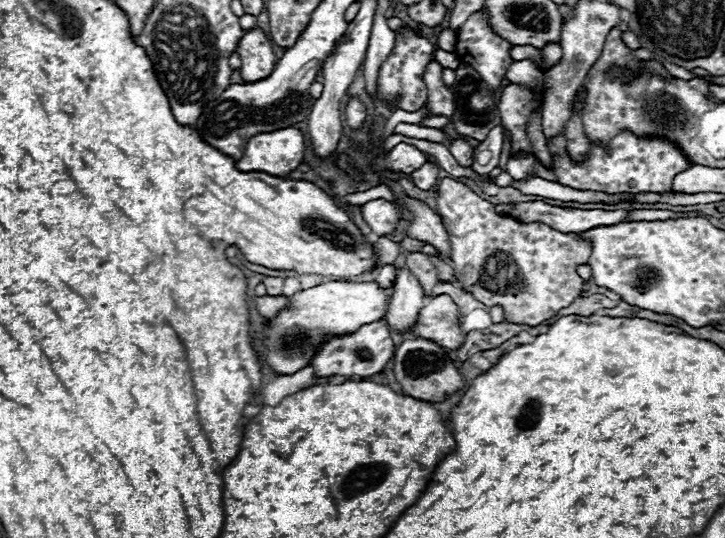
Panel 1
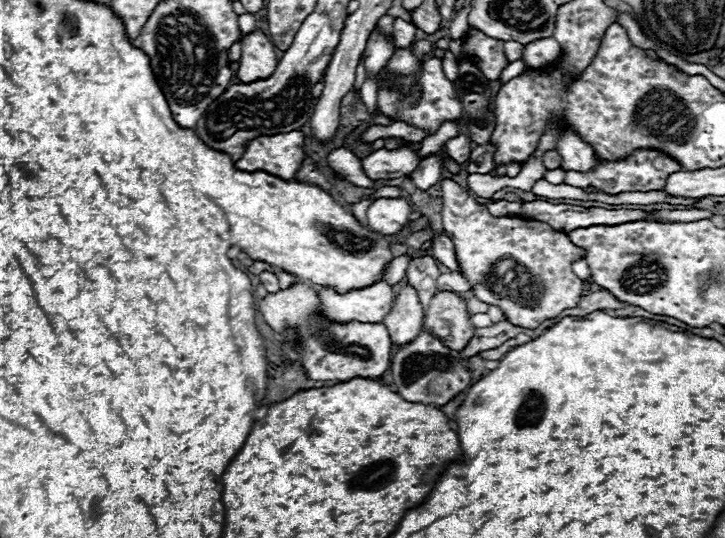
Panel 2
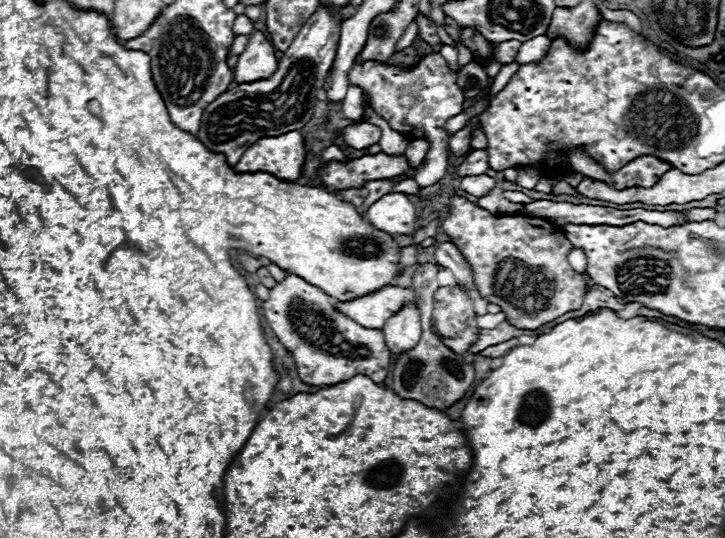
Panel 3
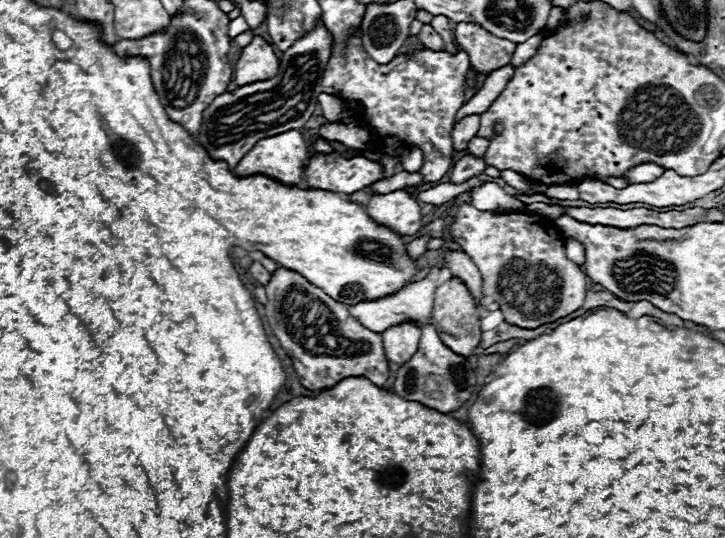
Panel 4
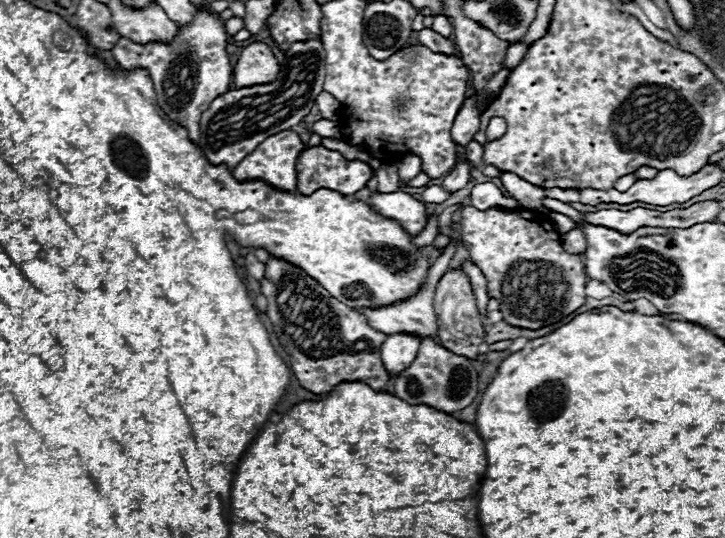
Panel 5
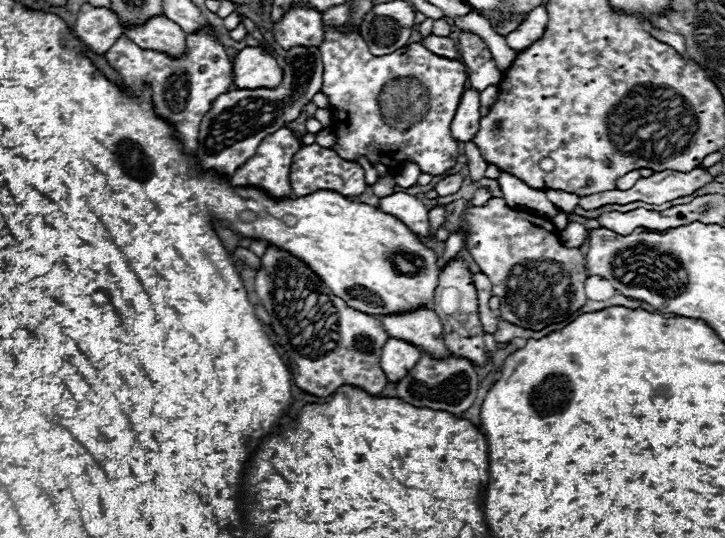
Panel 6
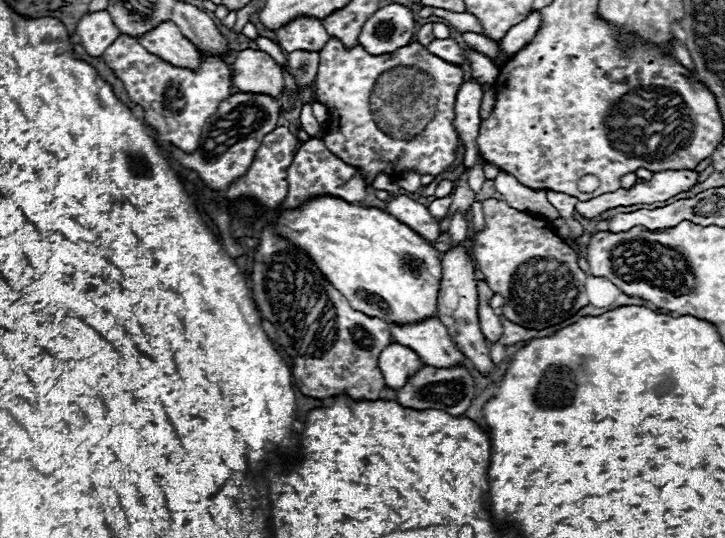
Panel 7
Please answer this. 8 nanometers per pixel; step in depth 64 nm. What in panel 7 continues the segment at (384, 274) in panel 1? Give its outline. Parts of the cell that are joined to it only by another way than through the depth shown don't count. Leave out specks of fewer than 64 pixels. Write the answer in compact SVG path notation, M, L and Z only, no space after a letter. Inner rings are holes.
M450 194L445 198L434 200L434 202L428 206L428 208L430 208L430 214L432 214L436 220L441 221L447 215L452 199L453 194Z

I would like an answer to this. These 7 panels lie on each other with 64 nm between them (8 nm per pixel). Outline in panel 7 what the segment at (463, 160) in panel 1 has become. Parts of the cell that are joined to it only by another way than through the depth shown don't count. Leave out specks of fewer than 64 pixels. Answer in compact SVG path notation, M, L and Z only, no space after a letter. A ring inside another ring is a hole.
M466 80L456 96L456 118L454 118L454 128L466 146L464 154L466 168L470 168L470 164L474 164L474 160L480 156L476 146L480 126L480 102L482 102L480 84L476 84L476 80Z

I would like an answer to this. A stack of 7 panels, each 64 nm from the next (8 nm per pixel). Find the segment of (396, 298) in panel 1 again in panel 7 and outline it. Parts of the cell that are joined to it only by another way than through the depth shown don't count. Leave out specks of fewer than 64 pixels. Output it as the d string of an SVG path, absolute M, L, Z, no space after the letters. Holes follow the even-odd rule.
M390 342L378 358L378 368L382 370L386 386L394 388L394 390L402 388L402 384L406 384L406 380L420 366L422 366L420 356L412 348L402 346L398 342Z

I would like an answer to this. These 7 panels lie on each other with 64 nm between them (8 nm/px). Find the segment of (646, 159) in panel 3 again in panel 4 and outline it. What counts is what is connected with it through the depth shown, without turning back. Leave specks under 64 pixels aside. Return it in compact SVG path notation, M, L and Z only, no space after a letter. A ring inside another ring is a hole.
M644 162L644 164L630 168L622 178L628 180L628 184L646 184L650 180L656 180L662 172L664 172L662 166L658 166L654 162Z

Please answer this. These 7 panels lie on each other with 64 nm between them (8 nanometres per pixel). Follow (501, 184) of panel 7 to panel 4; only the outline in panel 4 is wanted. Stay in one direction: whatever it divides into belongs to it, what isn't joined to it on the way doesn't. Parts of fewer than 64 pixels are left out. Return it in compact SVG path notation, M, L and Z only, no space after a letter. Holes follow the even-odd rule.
M502 170L502 172L500 172L500 178L502 178L506 184L510 184L510 186L514 186L514 188L518 188L518 190L528 190L528 192L536 194L534 186L528 186L528 184L524 182L524 178L522 178L518 172L514 172L514 170Z

